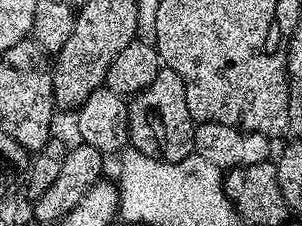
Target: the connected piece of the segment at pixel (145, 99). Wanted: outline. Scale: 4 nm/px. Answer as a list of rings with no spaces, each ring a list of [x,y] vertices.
[[[160,66],[153,85],[139,92],[130,100],[127,108],[127,133],[129,143],[142,155],[160,159],[166,163],[181,161],[195,149],[196,122],[185,105],[185,85],[173,69]]]

